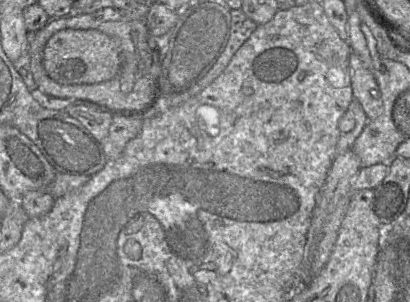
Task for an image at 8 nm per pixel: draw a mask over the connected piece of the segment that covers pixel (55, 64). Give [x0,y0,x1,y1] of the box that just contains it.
[43,28,122,84]

